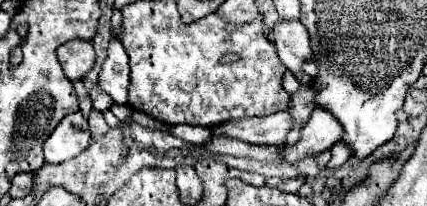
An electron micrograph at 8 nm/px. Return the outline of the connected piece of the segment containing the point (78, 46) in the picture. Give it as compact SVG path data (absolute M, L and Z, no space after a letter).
M67 41L57 49L59 63L69 81L83 79L95 65L95 49L89 41Z

